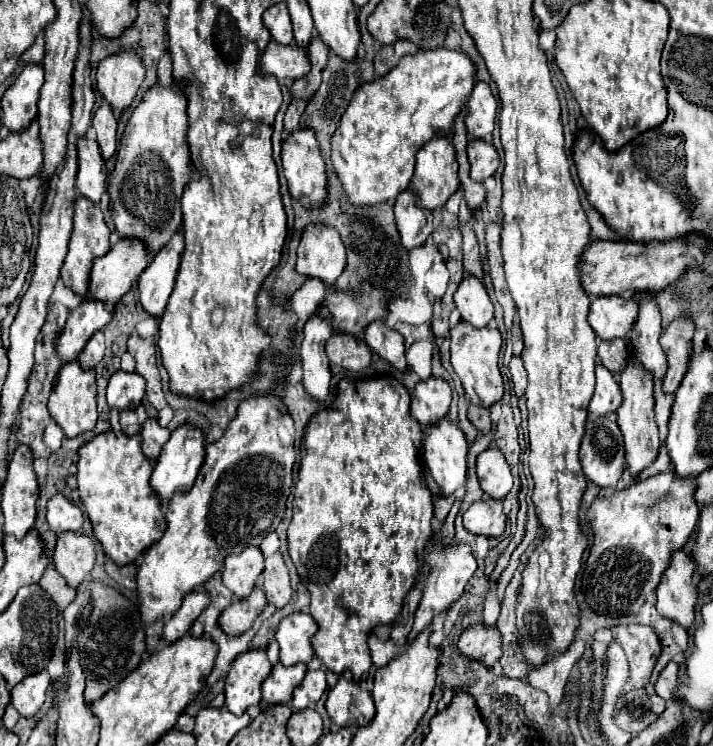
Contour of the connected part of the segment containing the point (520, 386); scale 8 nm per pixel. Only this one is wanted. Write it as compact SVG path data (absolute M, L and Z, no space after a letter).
M514 356L508 364L510 372L512 372L512 384L514 384L514 392L516 396L522 396L526 392L526 384L528 384L528 378L526 378L526 370L524 370L524 364L522 364L522 358L520 356Z

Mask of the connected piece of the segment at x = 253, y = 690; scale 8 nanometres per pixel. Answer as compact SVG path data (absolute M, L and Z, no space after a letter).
M248 650L244 654L240 654L230 668L230 674L226 678L224 684L224 696L226 696L226 708L234 714L244 714L248 706L252 704L260 704L260 686L266 680L266 676L270 674L272 664L266 658L266 650Z

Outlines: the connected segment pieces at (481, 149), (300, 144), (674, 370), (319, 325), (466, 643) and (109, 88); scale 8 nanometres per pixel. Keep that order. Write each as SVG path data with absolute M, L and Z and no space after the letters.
M470 140L466 146L466 152L468 152L468 160L470 160L470 178L472 180L484 182L486 178L490 178L496 172L500 160L498 160L496 148L490 142Z
M298 130L282 142L282 170L288 180L288 188L294 200L304 208L318 208L326 200L326 166L320 156L320 148L314 130Z
M680 316L674 322L668 324L668 328L660 336L660 346L668 358L668 372L662 380L662 386L666 386L668 392L676 392L680 380L688 372L690 362L690 340L694 332L694 322L690 316Z
M312 314L304 326L304 338L300 342L300 362L302 362L302 386L306 388L308 396L324 402L330 388L330 366L324 352L326 340L332 336L332 328L326 322L328 318L320 318Z
M476 624L466 632L462 632L462 636L458 638L458 648L466 658L478 660L490 668L502 656L500 632L496 630L496 626L488 628Z
M120 50L98 64L96 86L104 100L116 112L122 112L132 104L144 80L144 72L146 68L142 64L142 56L136 50Z

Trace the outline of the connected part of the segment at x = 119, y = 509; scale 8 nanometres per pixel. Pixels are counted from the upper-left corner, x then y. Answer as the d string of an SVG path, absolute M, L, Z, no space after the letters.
M102 432L78 450L78 492L92 522L94 536L102 544L106 556L118 566L130 564L150 544L158 542L166 530L166 518L158 496L150 488L152 464L142 454L140 436L126 436L124 432Z

